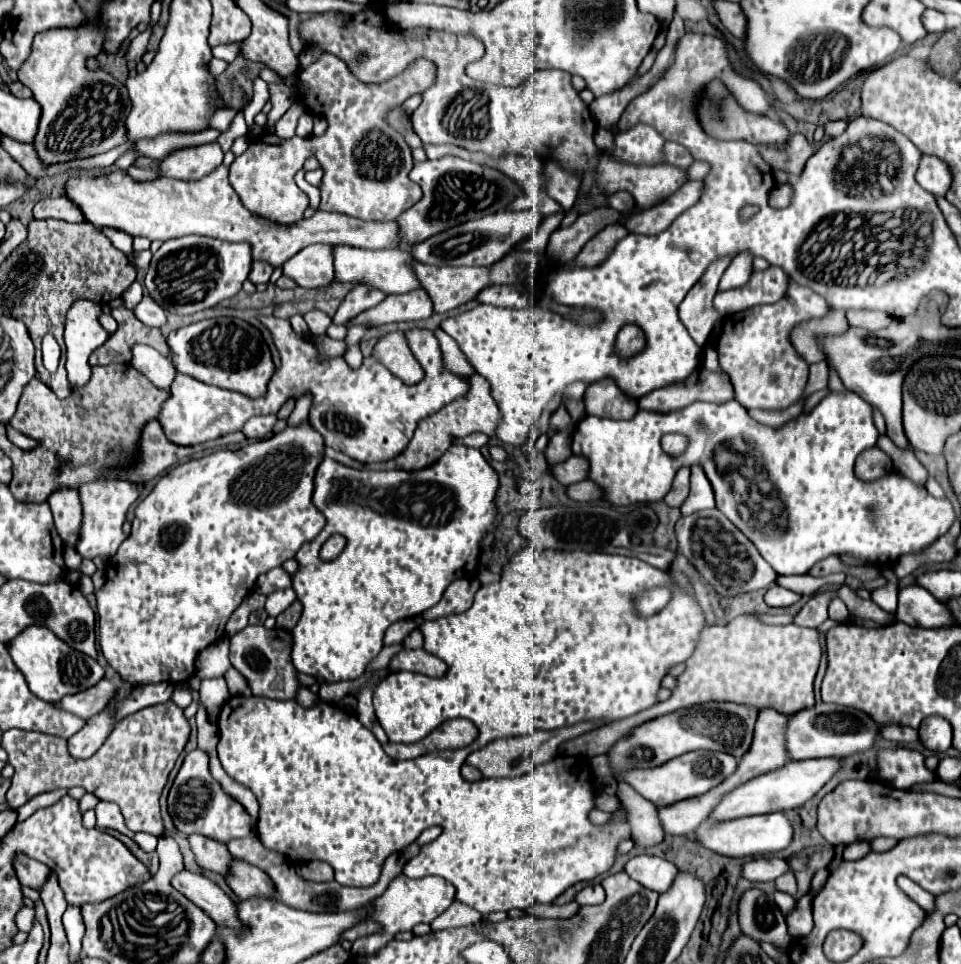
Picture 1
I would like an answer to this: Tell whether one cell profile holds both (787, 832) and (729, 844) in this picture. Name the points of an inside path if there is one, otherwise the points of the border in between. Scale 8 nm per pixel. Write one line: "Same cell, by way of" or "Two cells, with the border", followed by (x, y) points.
Same cell, by way of (733, 845)

